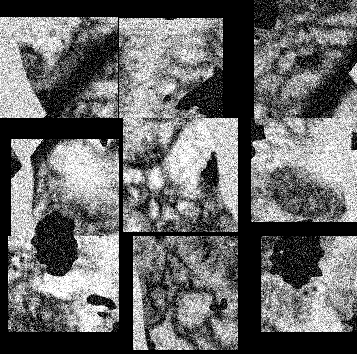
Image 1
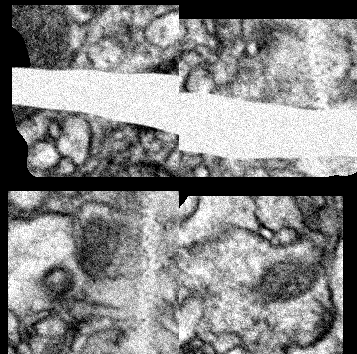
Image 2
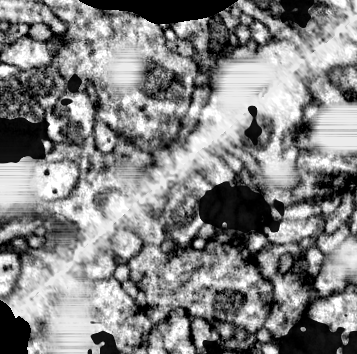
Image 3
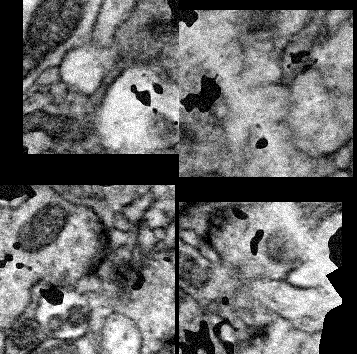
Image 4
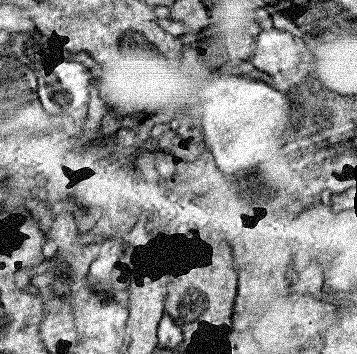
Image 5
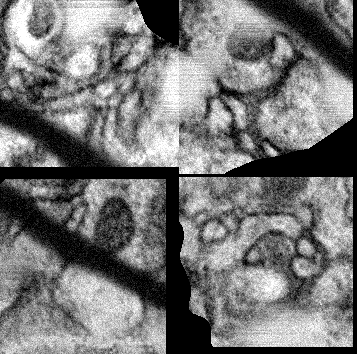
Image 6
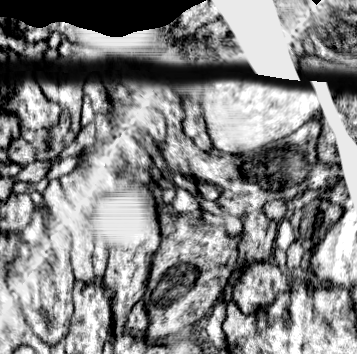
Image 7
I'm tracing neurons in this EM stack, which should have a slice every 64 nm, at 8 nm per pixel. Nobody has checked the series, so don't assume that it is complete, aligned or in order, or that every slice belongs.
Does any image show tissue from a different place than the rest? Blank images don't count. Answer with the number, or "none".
none

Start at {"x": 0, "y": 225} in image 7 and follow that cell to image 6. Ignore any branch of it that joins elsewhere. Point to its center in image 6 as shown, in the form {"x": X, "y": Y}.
{"x": 129, "y": 107}

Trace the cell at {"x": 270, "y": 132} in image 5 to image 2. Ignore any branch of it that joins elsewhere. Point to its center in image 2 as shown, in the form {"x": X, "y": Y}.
{"x": 36, "y": 269}

